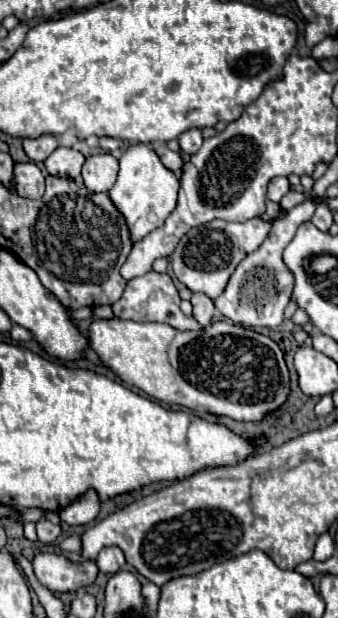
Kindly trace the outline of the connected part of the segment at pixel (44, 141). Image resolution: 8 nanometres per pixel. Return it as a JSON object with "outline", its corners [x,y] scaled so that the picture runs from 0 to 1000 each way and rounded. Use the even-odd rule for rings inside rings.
{"outline":[[[121,218],[104,225],[86,225],[86,222],[68,225],[68,241],[86,251],[86,257],[104,264],[133,261],[169,238],[175,238],[175,228],[163,218]]]}

